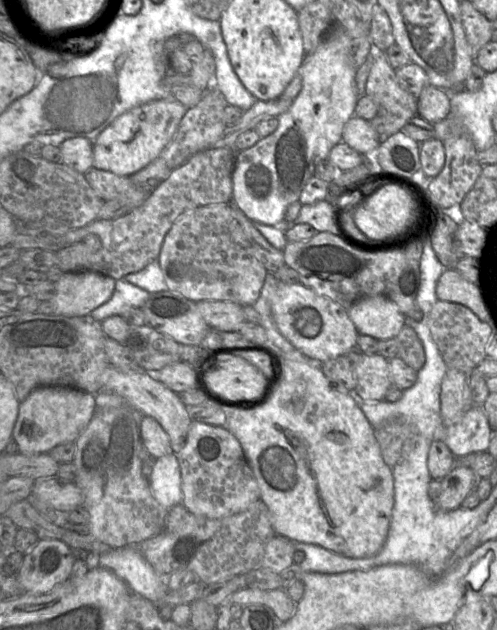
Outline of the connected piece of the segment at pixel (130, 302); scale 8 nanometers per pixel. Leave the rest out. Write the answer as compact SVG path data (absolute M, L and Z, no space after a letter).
M120 278L116 280L111 298L92 311L90 315L99 322L115 315L122 316L126 311L141 308L150 295L146 290L127 282L124 278Z

